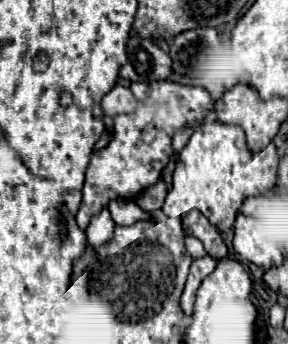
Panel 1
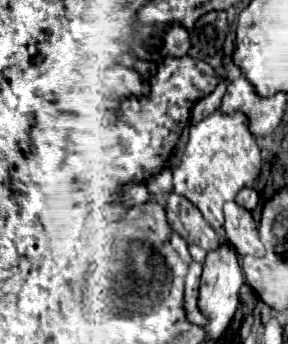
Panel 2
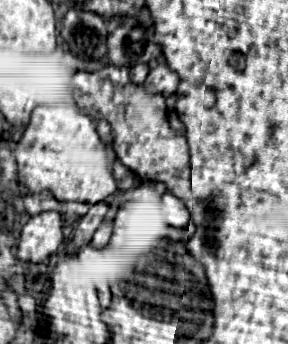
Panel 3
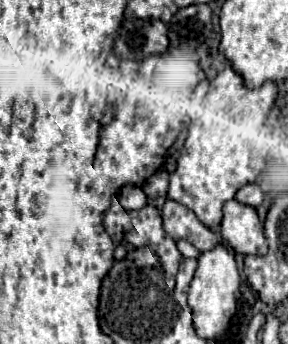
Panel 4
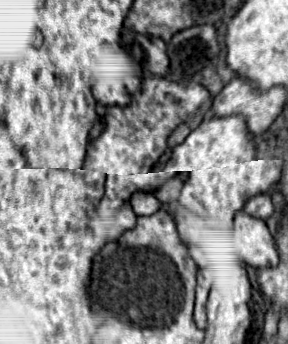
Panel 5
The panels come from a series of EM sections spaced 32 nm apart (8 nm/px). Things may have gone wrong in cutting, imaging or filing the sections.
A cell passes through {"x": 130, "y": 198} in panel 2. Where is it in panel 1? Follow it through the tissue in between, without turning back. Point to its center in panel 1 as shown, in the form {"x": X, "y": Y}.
{"x": 124, "y": 215}

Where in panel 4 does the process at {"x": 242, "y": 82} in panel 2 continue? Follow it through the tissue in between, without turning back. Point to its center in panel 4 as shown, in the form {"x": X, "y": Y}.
{"x": 252, "y": 108}

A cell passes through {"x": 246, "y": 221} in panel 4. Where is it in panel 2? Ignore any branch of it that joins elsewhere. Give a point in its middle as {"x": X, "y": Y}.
{"x": 241, "y": 231}

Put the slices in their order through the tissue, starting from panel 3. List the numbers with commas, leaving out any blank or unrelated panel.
3, 1, 5, 4, 2

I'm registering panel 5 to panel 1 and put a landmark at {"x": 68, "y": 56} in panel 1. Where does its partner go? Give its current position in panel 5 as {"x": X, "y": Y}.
{"x": 61, "y": 34}

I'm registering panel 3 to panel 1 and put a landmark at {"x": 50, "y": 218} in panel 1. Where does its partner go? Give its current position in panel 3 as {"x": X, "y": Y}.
{"x": 222, "y": 224}

